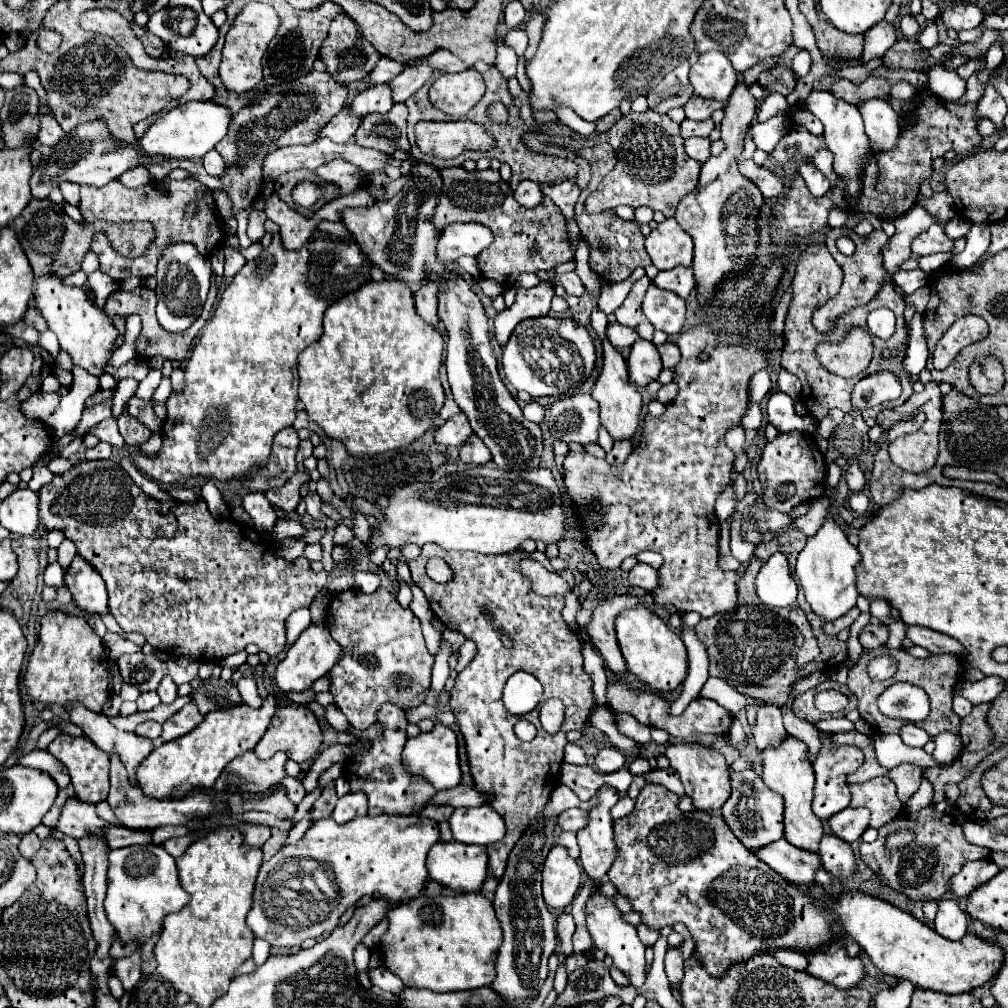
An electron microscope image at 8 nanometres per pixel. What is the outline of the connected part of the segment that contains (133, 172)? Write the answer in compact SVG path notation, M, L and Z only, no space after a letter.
M137 166L137 168L131 168L131 170L127 170L125 174L121 174L121 178L119 178L127 188L139 188L139 186L143 186L143 184L147 184L147 182L155 182L155 178L149 174L149 170L147 168L143 168L143 166Z

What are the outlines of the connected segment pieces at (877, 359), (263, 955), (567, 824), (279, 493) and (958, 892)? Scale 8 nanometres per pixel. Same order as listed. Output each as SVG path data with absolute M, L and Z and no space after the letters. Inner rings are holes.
M809 244L809 246L805 248L805 252L801 254L799 262L797 262L797 274L795 274L795 280L793 280L793 298L791 298L789 312L787 312L787 318L785 318L785 328L783 328L785 348L783 348L783 356L781 356L781 366L783 366L785 370L789 370L791 374L795 374L795 376L801 380L801 384L803 384L803 400L805 400L805 406L807 406L807 410L813 410L813 412L809 412L809 414L811 414L815 420L825 418L827 412L829 412L831 408L841 408L843 412L849 412L849 410L851 410L851 390L853 390L853 384L859 382L861 378L869 376L869 374L875 374L875 372L889 370L889 372L893 372L893 374L899 374L899 382L901 382L901 386L903 386L901 398L897 400L899 406L913 394L913 388L911 388L911 382L909 382L909 374L905 374L905 372L901 370L901 358L903 358L903 354L901 354L899 358L893 358L893 360L883 360L881 354L877 354L877 352L881 352L881 346L877 346L877 344L881 342L879 338L873 338L873 344L875 344L873 360L871 360L871 364L861 372L859 378L849 378L849 380L839 378L839 376L835 376L835 374L829 374L829 372L819 364L819 360L817 360L817 356L815 356L815 346L817 346L819 342L827 340L827 336L815 330L815 326L813 326L813 322L811 322L811 316L813 316L813 312L815 312L819 306L823 306L829 298L833 298L833 296L839 292L841 280L843 280L843 272L841 272L841 268L835 264L835 260L833 260L833 256L827 252L827 248L825 248L823 244Z
M255 940L253 944L252 959L256 966L262 965L270 956L270 945L264 940Z
M571 808L571 810L565 810L557 816L557 826L561 830L569 830L569 832L579 832L583 826L585 826L585 810L581 808Z
M297 470L297 472L291 476L291 480L287 480L285 486L267 490L265 496L267 496L267 500L269 500L277 510L281 510L281 512L285 512L285 514L291 514L291 512L295 512L295 508L297 508L299 502L301 502L299 488L301 488L301 484L305 484L307 480L309 480L309 476L307 476L303 470Z
M993 860L969 862L969 864L965 864L961 868L957 878L951 878L947 882L947 894L955 896L955 898L969 896L975 888L989 882L997 872L999 872L999 868L997 868L997 864Z

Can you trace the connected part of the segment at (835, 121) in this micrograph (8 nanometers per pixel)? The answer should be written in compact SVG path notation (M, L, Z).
M815 90L811 92L811 96L807 98L807 108L823 122L823 138L825 138L825 144L827 148L835 154L835 162L833 162L833 168L835 172L839 172L839 176L843 176L847 180L847 196L857 196L859 192L859 174L861 174L861 166L863 166L863 160L865 156L869 154L869 140L867 140L867 134L863 130L863 120L861 120L861 114L859 110L849 104L849 102L843 102L839 98L835 98L833 94L829 92L823 92L823 90Z

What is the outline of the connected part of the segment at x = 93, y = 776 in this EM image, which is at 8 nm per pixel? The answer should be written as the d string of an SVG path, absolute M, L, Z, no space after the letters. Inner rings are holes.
M59 734L47 746L47 752L51 752L61 764L67 766L69 776L71 776L71 784L75 786L75 798L79 802L97 804L97 802L107 800L107 792L109 792L109 758L105 756L105 752L95 748L87 738L83 738L83 736L71 738L69 734Z

